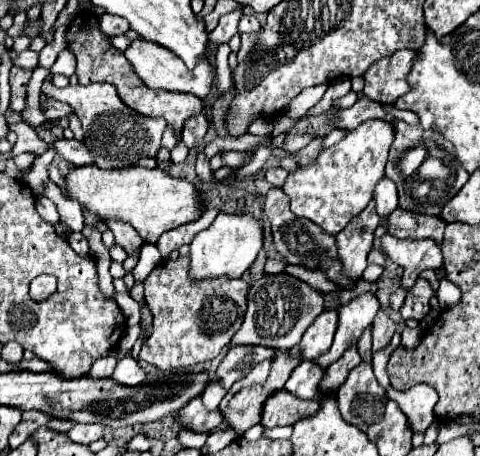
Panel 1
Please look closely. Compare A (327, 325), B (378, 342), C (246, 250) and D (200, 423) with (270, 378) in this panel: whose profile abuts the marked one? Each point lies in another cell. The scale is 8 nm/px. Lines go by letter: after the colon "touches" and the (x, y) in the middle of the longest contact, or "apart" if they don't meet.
A: touches (294, 354)
B: apart
C: apart
D: touches (221, 414)

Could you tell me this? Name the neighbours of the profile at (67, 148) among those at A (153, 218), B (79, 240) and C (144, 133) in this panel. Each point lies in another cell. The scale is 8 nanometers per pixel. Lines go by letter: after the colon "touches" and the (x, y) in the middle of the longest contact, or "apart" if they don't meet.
A: touches (83, 165)
B: apart
C: touches (89, 151)

